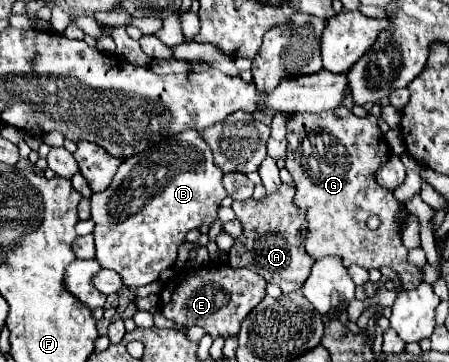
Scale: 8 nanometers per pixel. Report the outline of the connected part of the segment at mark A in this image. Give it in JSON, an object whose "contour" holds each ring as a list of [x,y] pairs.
{"contour":[[[281,184],[277,192],[267,194],[261,200],[249,198],[245,202],[233,202],[233,212],[243,224],[243,234],[235,240],[227,258],[231,268],[249,268],[261,274],[267,284],[277,284],[285,294],[301,290],[315,262],[303,246],[305,214],[301,214],[301,210],[293,204],[293,194],[293,184]]]}

